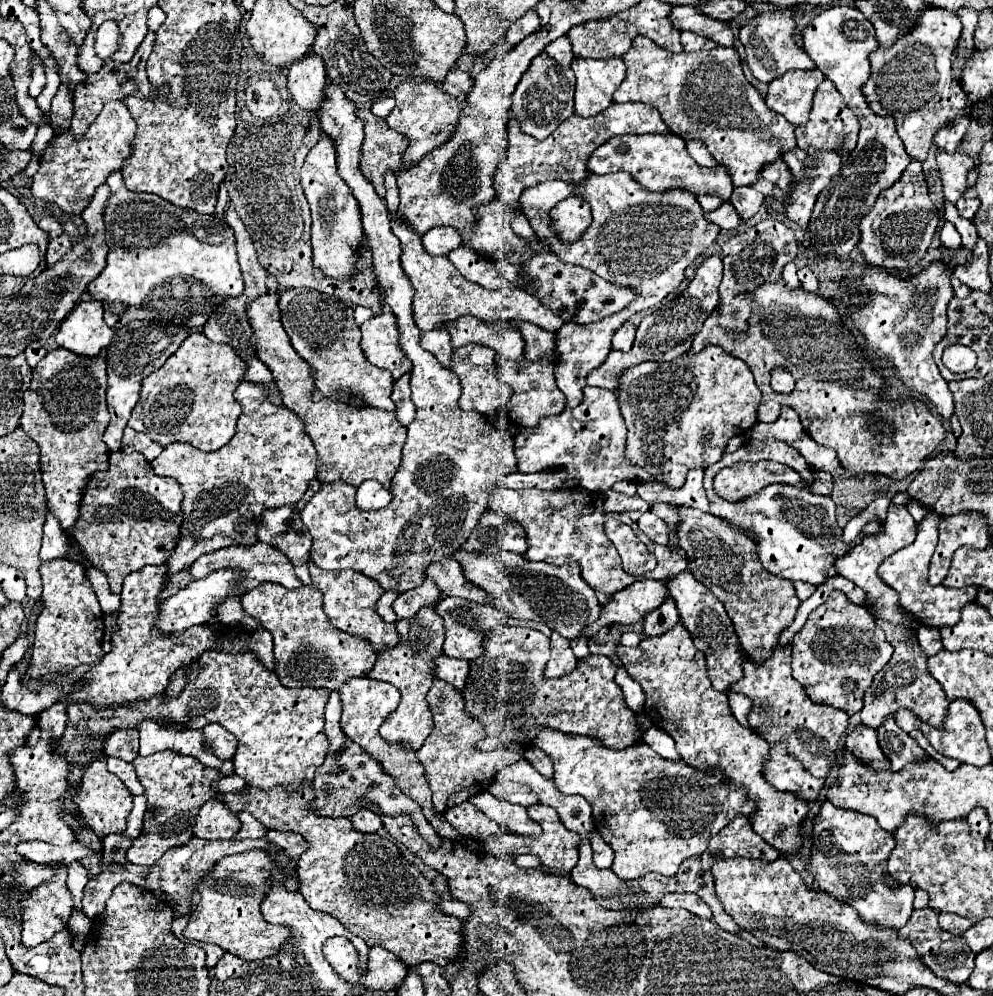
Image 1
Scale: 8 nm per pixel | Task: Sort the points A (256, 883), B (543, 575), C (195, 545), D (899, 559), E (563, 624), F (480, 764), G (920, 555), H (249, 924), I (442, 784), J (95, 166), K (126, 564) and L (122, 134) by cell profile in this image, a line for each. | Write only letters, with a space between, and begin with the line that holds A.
A H
B E
C
D G
F I
J L
K

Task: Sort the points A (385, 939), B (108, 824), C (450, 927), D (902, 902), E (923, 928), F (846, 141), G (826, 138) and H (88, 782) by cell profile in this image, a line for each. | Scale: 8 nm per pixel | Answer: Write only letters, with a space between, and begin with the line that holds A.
A C
B H
D
E
F G

